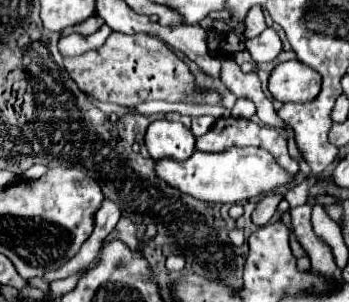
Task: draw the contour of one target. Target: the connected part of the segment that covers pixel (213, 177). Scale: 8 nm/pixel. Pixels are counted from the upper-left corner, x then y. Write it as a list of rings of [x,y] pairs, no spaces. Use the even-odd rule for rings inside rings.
[[[231,148],[229,152],[221,154],[207,154],[207,152],[193,152],[187,160],[157,160],[155,174],[159,180],[167,182],[169,186],[205,202],[241,202],[263,192],[271,192],[279,186],[285,186],[293,180],[281,166],[269,156],[269,152],[261,148]]]

